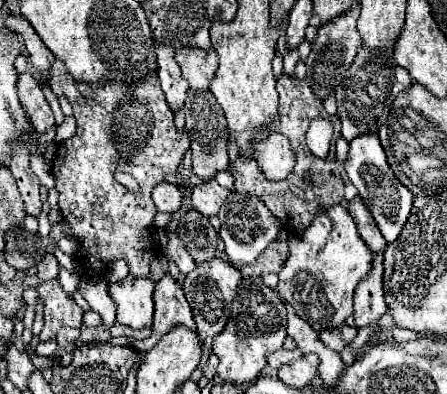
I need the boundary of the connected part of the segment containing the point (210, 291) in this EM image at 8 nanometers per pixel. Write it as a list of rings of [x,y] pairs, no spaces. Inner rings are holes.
[[[215,257],[211,261],[199,263],[183,281],[185,297],[193,309],[193,319],[197,323],[199,331],[207,331],[207,325],[221,325],[223,319],[227,319],[227,313],[231,313],[231,301],[237,295],[237,287],[241,283],[241,273],[231,263]]]

